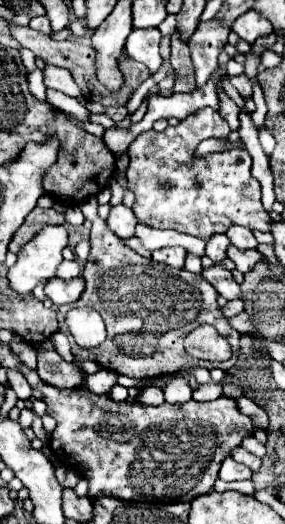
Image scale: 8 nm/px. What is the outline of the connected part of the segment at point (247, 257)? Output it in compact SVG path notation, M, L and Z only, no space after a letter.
M229 246L227 248L227 256L235 262L235 266L237 266L237 270L239 272L249 272L259 260L265 260L257 250L241 250L241 248L237 248L237 246Z

